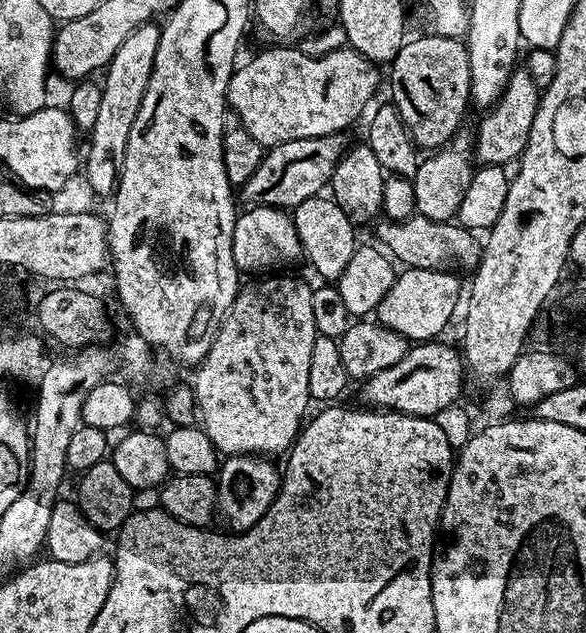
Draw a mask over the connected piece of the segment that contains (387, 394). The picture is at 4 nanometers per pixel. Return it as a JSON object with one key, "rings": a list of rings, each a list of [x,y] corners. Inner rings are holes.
{"rings":[[[421,341],[410,346],[409,351],[403,357],[403,361],[391,365],[391,369],[383,369],[383,373],[375,373],[375,377],[364,380],[360,384],[360,402],[369,409],[383,411],[398,411],[404,415],[418,415],[424,419],[435,417],[443,409],[454,406],[461,395],[461,390],[467,387],[466,365],[462,358],[462,352],[455,346],[448,347],[442,341]]]}

